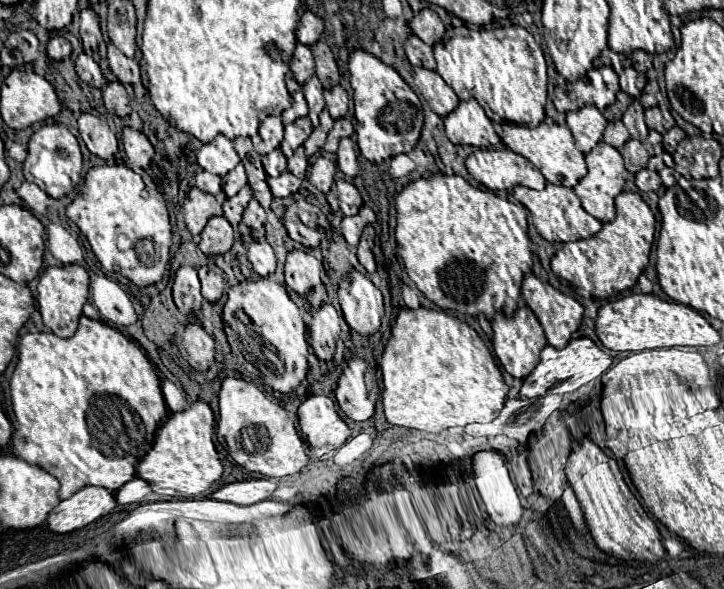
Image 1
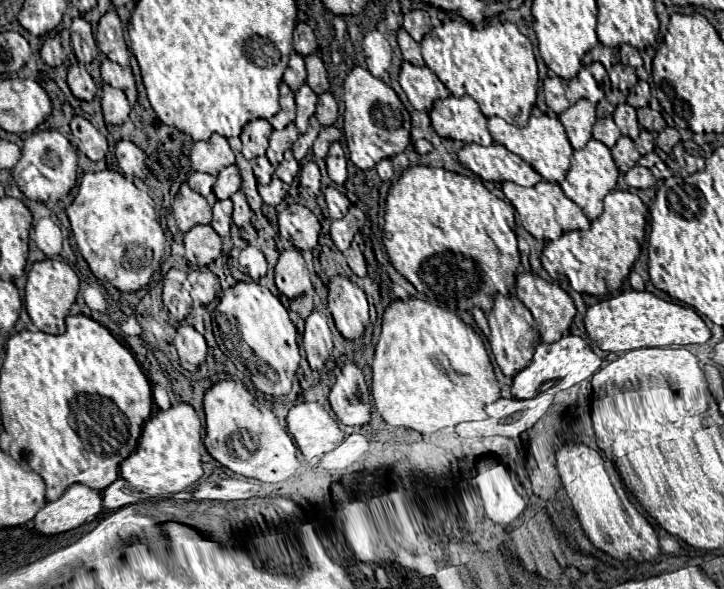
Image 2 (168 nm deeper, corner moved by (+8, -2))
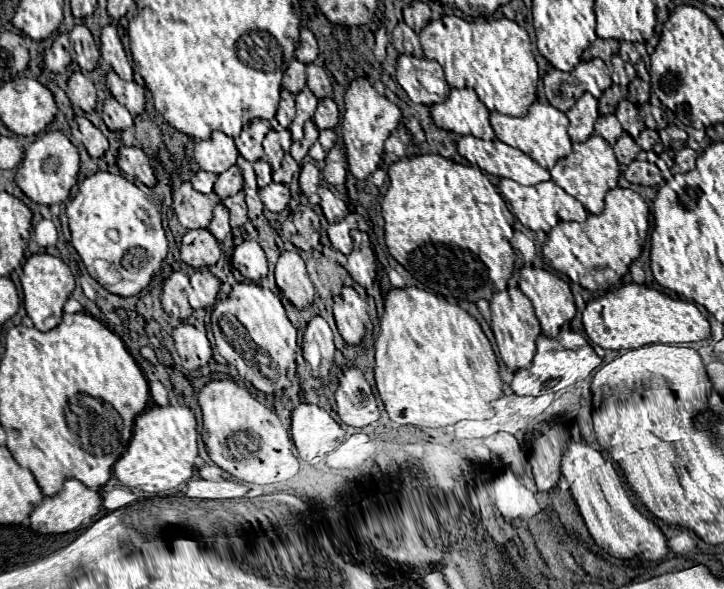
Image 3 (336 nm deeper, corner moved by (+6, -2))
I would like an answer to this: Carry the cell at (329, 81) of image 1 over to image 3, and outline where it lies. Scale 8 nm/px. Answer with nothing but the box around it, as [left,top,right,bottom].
[307,64,333,98]

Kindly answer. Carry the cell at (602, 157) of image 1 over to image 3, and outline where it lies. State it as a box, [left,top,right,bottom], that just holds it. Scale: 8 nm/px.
[551,134,619,214]

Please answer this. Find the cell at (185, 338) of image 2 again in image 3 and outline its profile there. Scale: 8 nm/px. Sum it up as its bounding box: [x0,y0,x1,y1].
[173,324,213,370]

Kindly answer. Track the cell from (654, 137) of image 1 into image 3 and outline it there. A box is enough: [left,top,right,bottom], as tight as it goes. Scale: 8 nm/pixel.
[637,128,659,150]

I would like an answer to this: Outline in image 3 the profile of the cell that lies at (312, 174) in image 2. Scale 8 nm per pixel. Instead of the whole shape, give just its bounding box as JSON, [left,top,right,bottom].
[299,162,319,196]

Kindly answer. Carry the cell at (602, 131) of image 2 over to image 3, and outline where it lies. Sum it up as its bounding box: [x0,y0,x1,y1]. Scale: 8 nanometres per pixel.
[595,114,623,146]

